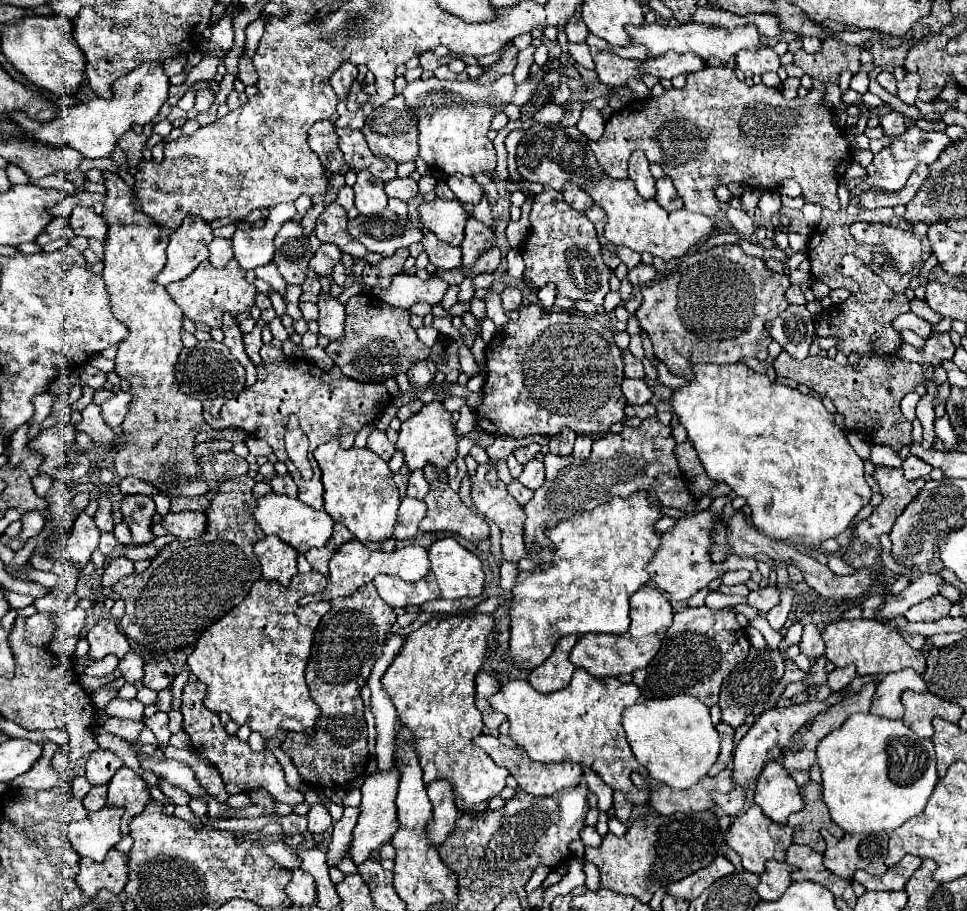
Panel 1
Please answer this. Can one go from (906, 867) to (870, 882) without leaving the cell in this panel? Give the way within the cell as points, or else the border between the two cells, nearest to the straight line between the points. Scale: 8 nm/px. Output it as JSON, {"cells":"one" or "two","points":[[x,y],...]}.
{"cells":"one","points":[[880,886]]}

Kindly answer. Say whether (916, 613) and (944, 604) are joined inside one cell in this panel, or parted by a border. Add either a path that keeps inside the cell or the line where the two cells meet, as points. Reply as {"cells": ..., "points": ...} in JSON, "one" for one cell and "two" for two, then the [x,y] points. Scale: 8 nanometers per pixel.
{"cells":"one","points":[[931,615]]}

